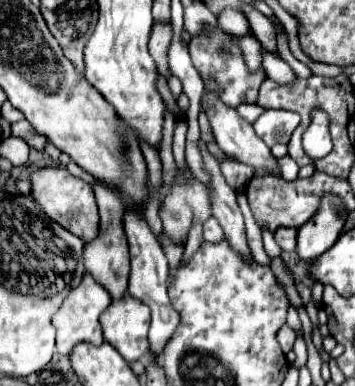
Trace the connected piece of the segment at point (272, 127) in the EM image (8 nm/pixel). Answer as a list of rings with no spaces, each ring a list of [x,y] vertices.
[[[267,109],[255,123],[253,129],[255,133],[269,145],[277,143],[289,143],[293,131],[297,129],[301,117],[293,111],[277,111],[277,109]]]

